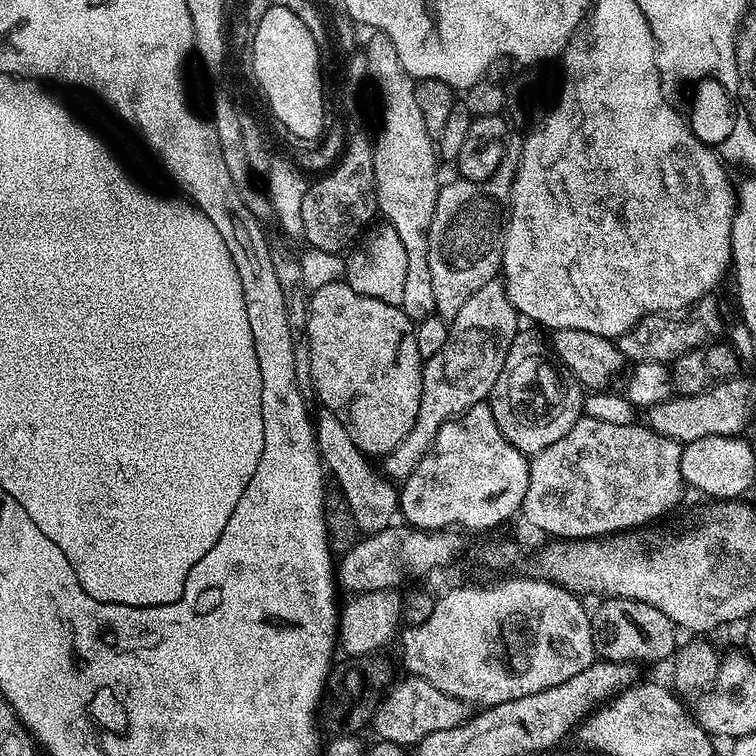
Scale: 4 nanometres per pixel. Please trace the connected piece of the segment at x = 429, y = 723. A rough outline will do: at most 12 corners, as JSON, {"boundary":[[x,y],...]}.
{"boundary":[[422,678],[397,679],[371,727],[401,746],[451,730],[469,705]]}

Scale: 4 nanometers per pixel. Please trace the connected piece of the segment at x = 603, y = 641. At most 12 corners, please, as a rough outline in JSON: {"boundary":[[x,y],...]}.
{"boundary":[[621,596],[591,609],[601,660],[637,666],[676,652],[662,610]]}

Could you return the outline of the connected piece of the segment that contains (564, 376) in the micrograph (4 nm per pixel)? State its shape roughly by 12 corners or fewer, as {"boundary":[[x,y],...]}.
{"boundary":[[517,331],[490,397],[531,458],[584,411],[585,389],[536,332]]}

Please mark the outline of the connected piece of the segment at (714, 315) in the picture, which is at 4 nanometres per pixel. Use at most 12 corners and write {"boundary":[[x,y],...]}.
{"boundary":[[709,294],[644,316],[618,337],[625,361],[671,365],[725,331]]}

